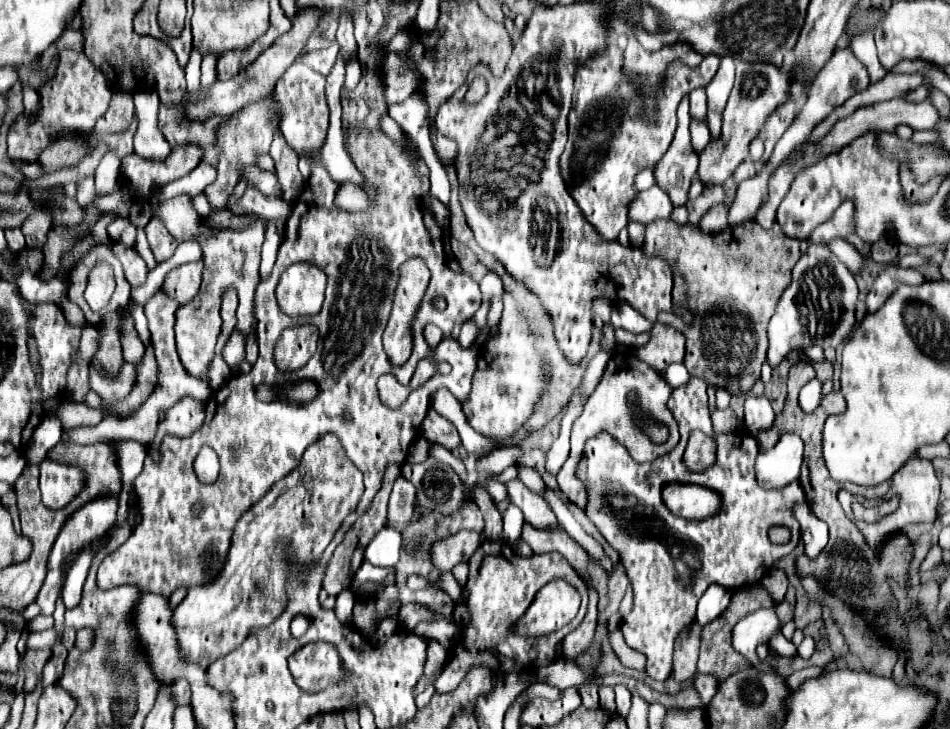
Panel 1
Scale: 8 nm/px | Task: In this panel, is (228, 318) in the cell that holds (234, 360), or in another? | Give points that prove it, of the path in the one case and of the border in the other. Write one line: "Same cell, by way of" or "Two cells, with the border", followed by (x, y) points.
Two cells, with the border (222, 354), (223, 346), (225, 345), (225, 342), (229, 339), (229, 336), (233, 333), (234, 329)

